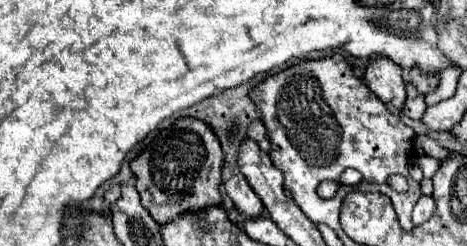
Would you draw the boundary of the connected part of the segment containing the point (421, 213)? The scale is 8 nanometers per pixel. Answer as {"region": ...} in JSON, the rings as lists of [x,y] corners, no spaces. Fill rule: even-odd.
{"region":[[[420,196],[420,200],[414,206],[414,212],[412,212],[414,226],[424,224],[432,214],[434,214],[434,200],[432,200],[432,196]]]}

